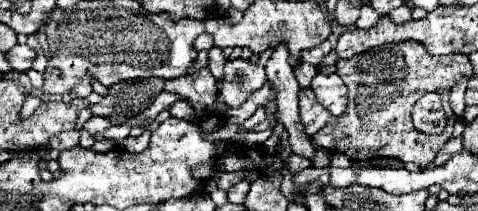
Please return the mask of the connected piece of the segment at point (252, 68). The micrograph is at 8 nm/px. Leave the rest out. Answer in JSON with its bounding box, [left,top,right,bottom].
[217,59,267,107]

